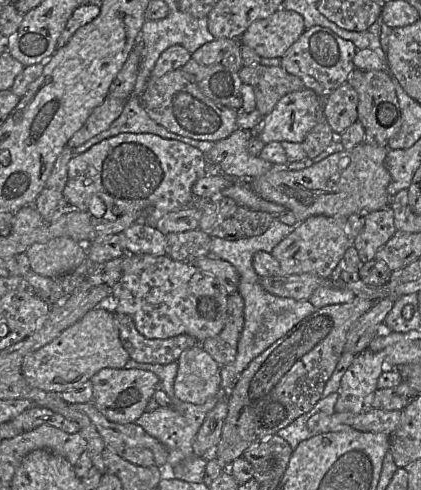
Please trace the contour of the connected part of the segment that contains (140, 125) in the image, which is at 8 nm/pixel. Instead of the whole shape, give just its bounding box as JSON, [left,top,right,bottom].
[73,95,214,156]

